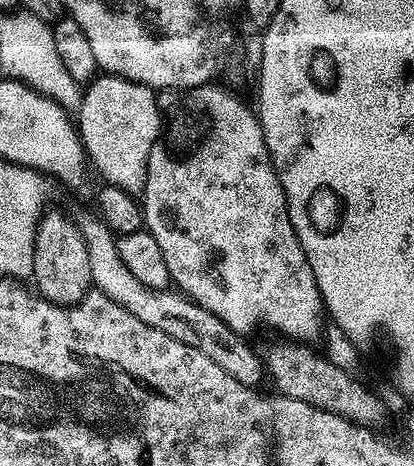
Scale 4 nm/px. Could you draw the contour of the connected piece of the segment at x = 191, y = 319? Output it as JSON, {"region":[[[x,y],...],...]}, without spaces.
{"region":[[[76,214],[74,221],[79,226],[81,237],[89,249],[89,273],[91,274],[94,290],[105,293],[107,297],[117,301],[117,305],[129,309],[129,313],[133,313],[133,317],[139,318],[140,321],[145,321],[145,325],[153,325],[153,329],[161,329],[161,333],[169,333],[169,337],[173,337],[201,353],[205,353],[205,357],[209,357],[209,361],[217,361],[217,365],[221,365],[221,369],[225,369],[225,373],[229,373],[229,377],[233,377],[233,381],[241,381],[241,385],[252,389],[258,388],[258,383],[265,379],[265,363],[261,358],[260,352],[258,355],[243,340],[246,338],[240,332],[234,331],[229,325],[225,325],[225,321],[221,321],[221,317],[209,313],[209,309],[197,305],[178,290],[166,287],[149,289],[149,285],[141,285],[141,281],[137,281],[137,277],[133,277],[133,273],[129,273],[129,268],[125,266],[125,261],[121,261],[121,253],[117,253],[115,248],[117,236],[115,232],[103,222],[98,214]]]}

